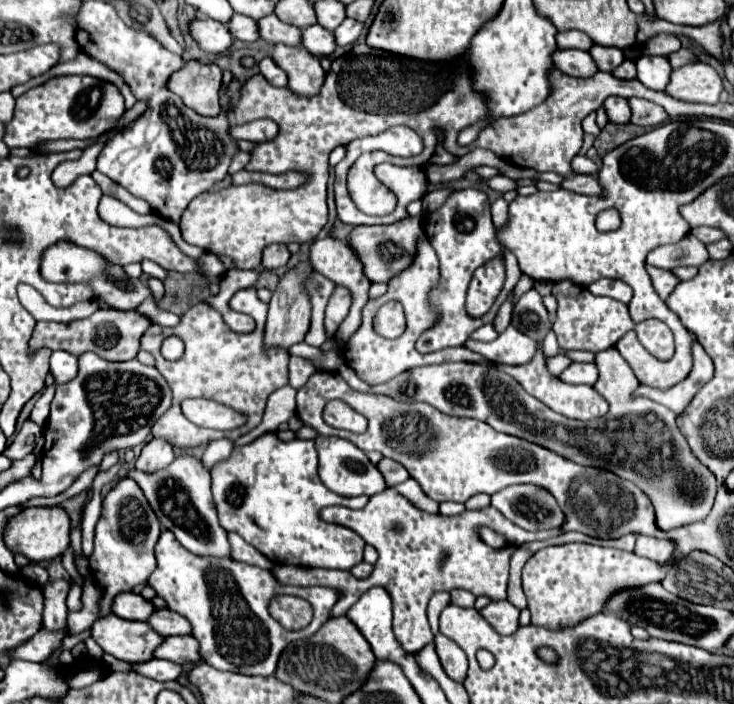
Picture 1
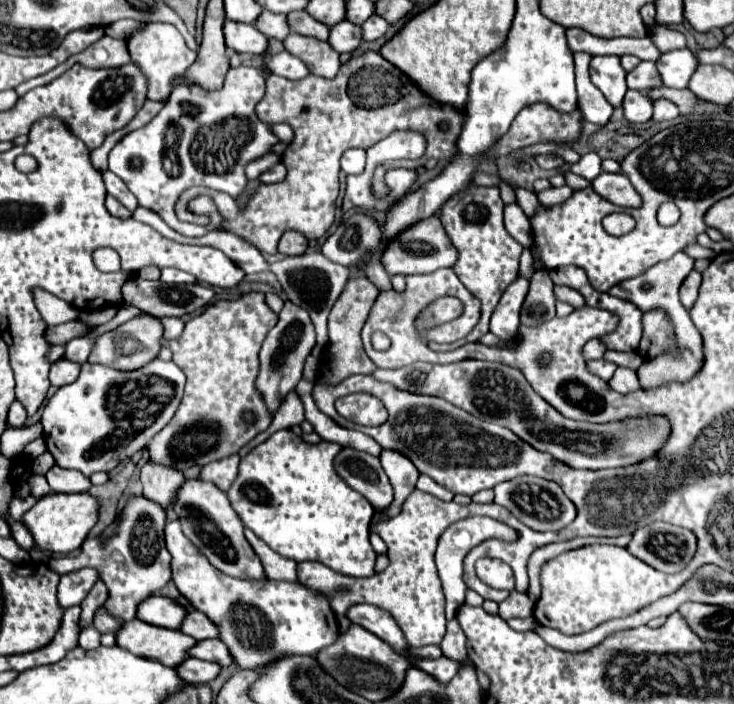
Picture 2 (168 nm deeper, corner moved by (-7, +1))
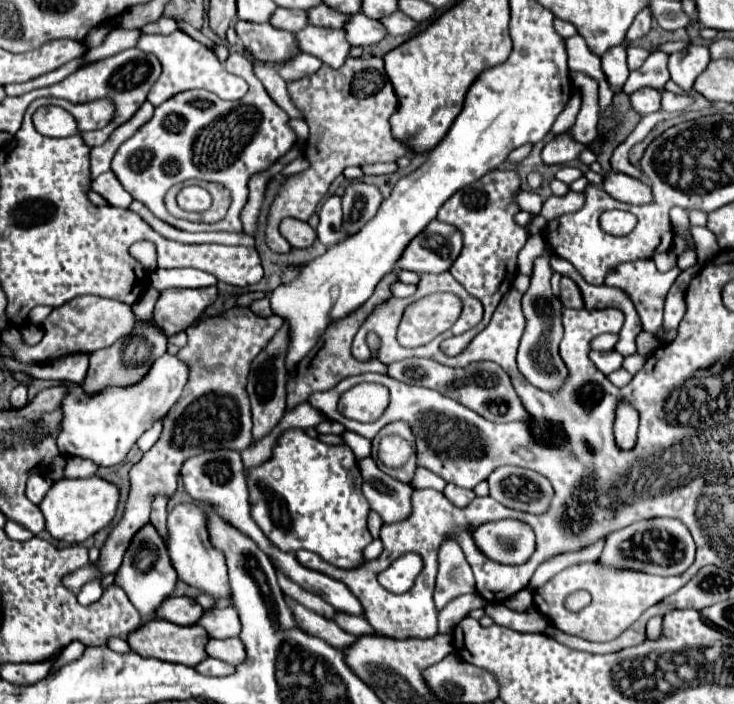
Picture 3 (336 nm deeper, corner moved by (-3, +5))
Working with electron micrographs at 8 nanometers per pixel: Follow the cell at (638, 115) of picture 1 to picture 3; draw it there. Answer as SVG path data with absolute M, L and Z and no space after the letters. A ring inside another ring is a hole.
M663 92L663 106L661 108L665 112L683 112L691 104L693 104L693 98L687 96L687 94L679 96L679 94L673 94L673 92Z

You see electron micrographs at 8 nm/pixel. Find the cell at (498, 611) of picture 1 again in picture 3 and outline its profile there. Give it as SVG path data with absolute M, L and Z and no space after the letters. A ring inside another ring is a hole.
M529 588L517 592L515 596L511 596L507 602L505 602L511 610L517 610L517 612L525 612L531 604L533 604L533 592Z

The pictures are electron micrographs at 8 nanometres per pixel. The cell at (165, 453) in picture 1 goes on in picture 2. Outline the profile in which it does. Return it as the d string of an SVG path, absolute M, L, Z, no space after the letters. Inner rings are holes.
M147 460L141 468L141 482L143 482L143 496L159 502L163 508L167 508L173 498L175 490L185 480L181 470L173 470L169 466L161 466L153 460Z

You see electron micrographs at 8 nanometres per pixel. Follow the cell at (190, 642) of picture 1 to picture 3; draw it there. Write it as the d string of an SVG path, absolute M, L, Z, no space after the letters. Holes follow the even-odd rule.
M227 638L227 640L209 640L207 644L207 654L211 658L219 658L229 664L241 664L245 660L245 646L241 638Z

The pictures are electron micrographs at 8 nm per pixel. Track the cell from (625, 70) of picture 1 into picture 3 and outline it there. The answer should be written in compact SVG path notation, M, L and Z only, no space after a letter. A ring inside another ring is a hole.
M653 52L639 70L635 70L635 72L629 74L627 82L623 84L623 92L625 94L633 94L635 90L645 88L645 86L663 90L665 82L669 80L667 60L669 60L667 52Z

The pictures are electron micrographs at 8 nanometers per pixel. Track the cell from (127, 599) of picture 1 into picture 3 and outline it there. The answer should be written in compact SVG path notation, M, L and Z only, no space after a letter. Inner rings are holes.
M167 598L159 608L157 616L175 624L197 624L205 610L193 598Z

